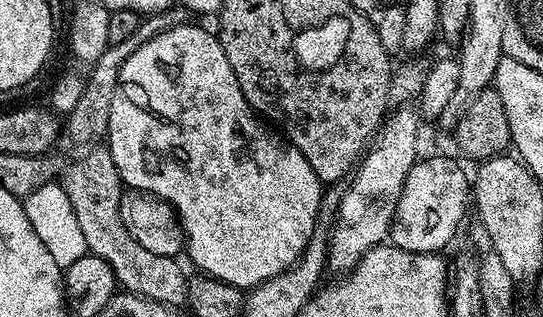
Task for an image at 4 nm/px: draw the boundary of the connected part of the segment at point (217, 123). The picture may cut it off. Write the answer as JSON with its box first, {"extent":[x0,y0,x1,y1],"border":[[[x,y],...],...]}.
{"extent":[105,21,325,289],"border":[[[188,21],[180,27],[165,29],[165,33],[157,33],[157,37],[145,41],[145,45],[141,45],[141,49],[137,49],[137,53],[133,53],[125,65],[121,65],[117,93],[113,93],[113,105],[109,109],[109,129],[105,143],[113,157],[113,165],[117,165],[117,173],[130,190],[148,191],[174,207],[185,236],[185,255],[191,258],[194,270],[234,287],[250,289],[285,273],[299,260],[315,235],[315,222],[320,222],[325,184],[317,177],[317,173],[313,173],[313,165],[305,161],[303,154],[292,143],[288,143],[282,134],[272,130],[251,108],[249,101],[245,101],[245,93],[241,93],[241,85],[237,85],[237,73],[233,73],[229,57],[225,57],[225,49],[221,49],[218,34],[214,30],[194,27],[193,23]]]}

